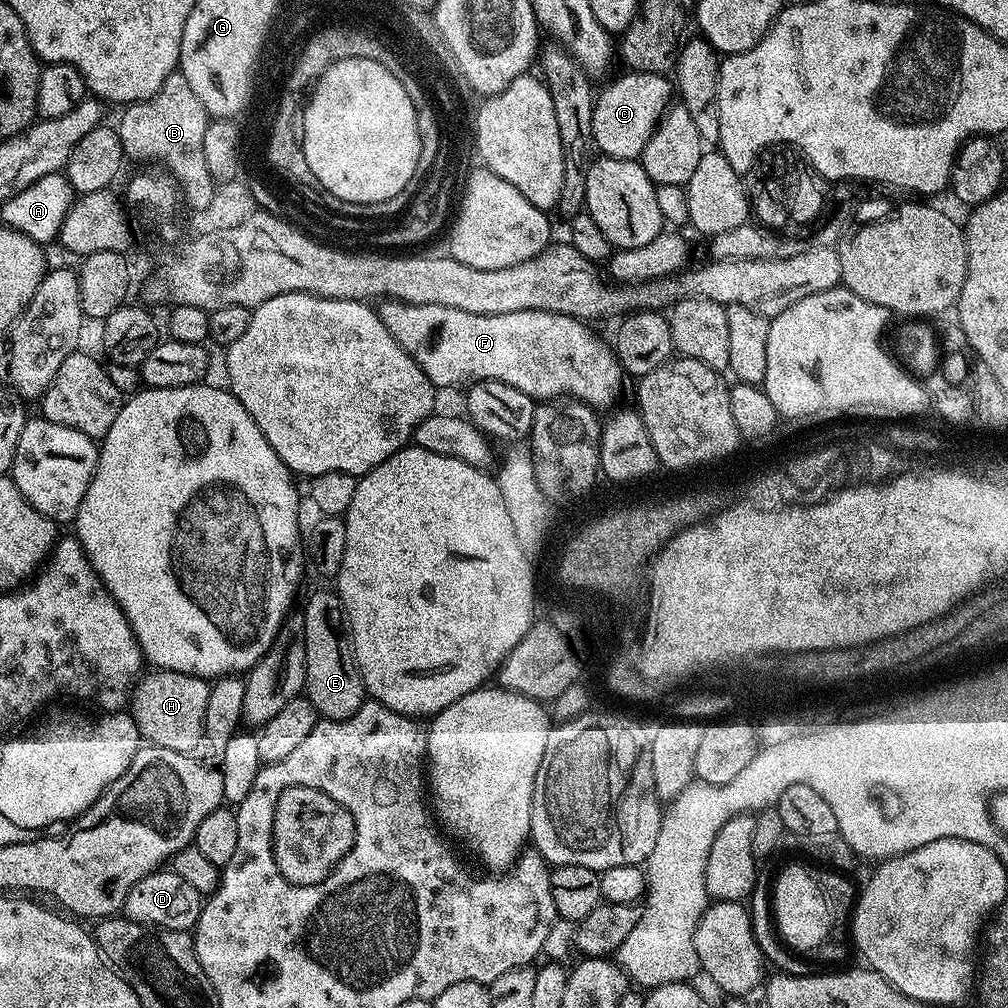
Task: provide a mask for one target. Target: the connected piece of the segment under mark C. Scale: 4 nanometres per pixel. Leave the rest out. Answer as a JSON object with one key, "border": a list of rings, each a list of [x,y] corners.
{"border":[[[628,70],[623,74],[625,76],[606,85],[601,92],[599,89],[595,97],[592,142],[605,156],[636,160],[644,153],[646,142],[650,142],[657,124],[668,111],[674,96],[674,84],[667,75],[658,72]]]}

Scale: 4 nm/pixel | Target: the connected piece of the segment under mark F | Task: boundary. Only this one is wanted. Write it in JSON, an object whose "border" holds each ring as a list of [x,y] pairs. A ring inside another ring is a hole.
{"border":[[[391,298],[383,301],[378,311],[386,330],[394,334],[398,346],[418,362],[420,369],[437,389],[452,388],[455,384],[471,386],[480,380],[506,382],[531,396],[533,401],[547,402],[553,398],[572,397],[593,409],[601,410],[620,392],[622,369],[615,351],[602,344],[585,321],[575,316],[522,310],[514,314],[470,314],[450,306],[422,306],[404,304]]]}

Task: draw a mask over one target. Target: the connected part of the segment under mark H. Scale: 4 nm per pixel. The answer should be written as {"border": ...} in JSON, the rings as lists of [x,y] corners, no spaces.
{"border":[[[156,670],[153,673],[137,683],[130,704],[130,714],[141,737],[153,747],[174,750],[192,759],[205,759],[204,756],[212,750],[204,729],[211,688],[209,681],[205,677],[181,672]]]}

